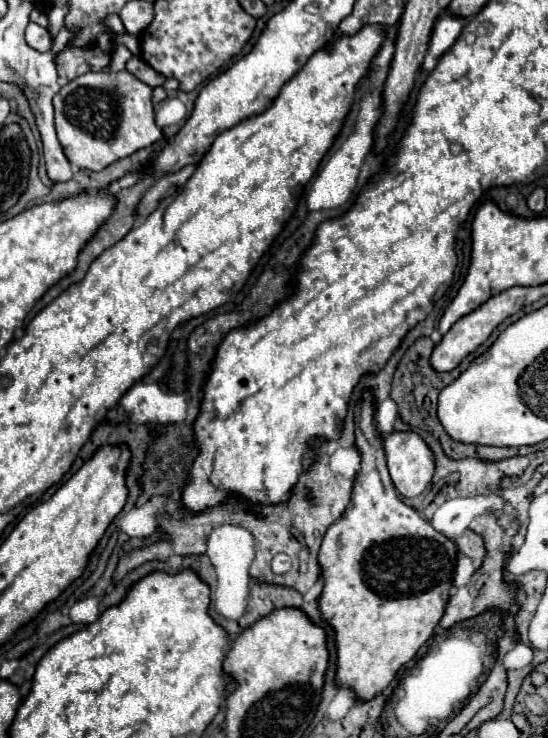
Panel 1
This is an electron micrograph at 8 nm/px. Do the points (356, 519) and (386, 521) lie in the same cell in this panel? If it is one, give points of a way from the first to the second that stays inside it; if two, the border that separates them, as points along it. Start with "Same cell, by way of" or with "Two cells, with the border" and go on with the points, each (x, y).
Same cell, by way of (371, 523)

